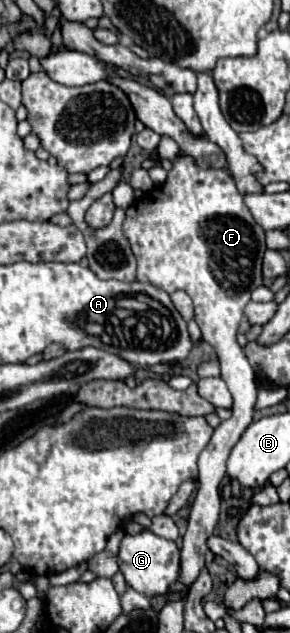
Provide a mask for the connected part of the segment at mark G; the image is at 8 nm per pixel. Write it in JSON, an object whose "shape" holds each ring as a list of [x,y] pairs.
{"shape":[[[142,530],[138,534],[124,534],[120,542],[120,552],[118,552],[118,566],[120,572],[124,574],[126,582],[130,588],[134,588],[140,594],[146,596],[158,596],[166,594],[170,584],[178,580],[180,572],[180,550],[176,542],[166,540],[150,530]]]}

